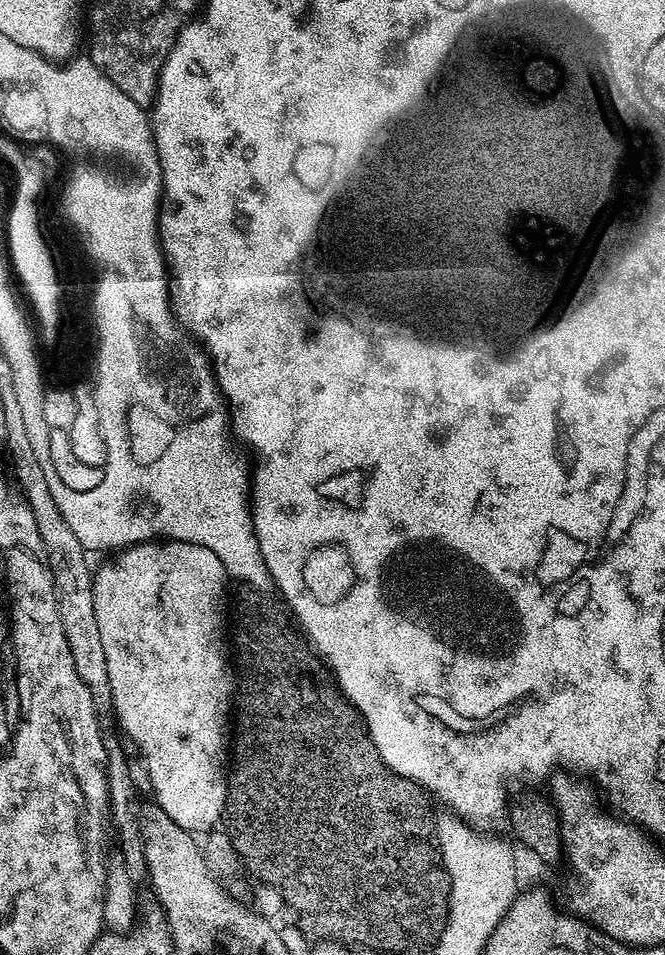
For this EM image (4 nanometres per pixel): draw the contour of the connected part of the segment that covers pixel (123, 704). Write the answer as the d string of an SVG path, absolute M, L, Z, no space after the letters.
M166 540L163 542L145 542L143 544L134 544L123 550L117 551L116 556L104 569L97 571L92 578L93 586L93 600L94 600L94 615L97 618L99 633L102 636L102 645L105 650L106 656L106 671L109 674L110 694L113 696L113 709L115 717L118 719L119 727L124 727L125 732L129 738L136 743L138 751L144 755L144 764L148 767L148 780L152 783L152 788L156 791L155 799L158 801L159 806L163 812L170 814L170 818L174 818L174 822L178 822L178 826L182 826L186 831L193 834L201 834L207 828L212 828L215 824L221 823L224 814L224 803L228 797L228 772L226 771L226 765L230 760L230 740L224 737L224 722L225 722L225 709L228 706L228 693L231 687L231 681L229 679L228 668L225 667L224 652L221 649L221 636L220 629L218 628L220 623L224 620L226 613L225 606L220 603L224 600L224 583L229 583L230 577L227 572L224 571L222 562L218 558L218 554L214 554L214 550L206 550L206 546L198 546L197 544L191 544L190 542L182 542L181 540Z

